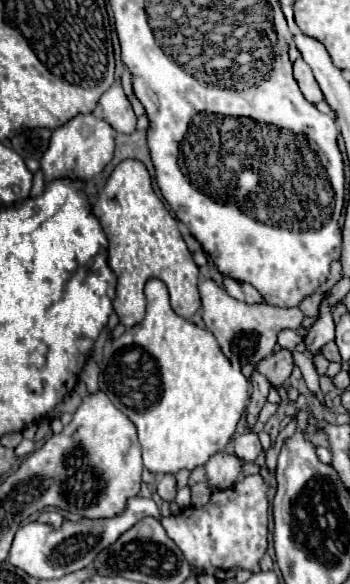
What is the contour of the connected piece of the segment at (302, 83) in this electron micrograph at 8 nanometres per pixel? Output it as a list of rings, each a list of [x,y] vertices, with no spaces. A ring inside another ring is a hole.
[[[296,59],[294,61],[294,79],[302,91],[302,95],[310,101],[310,103],[318,103],[324,99],[314,75],[312,75],[312,69],[302,61],[302,59]]]

